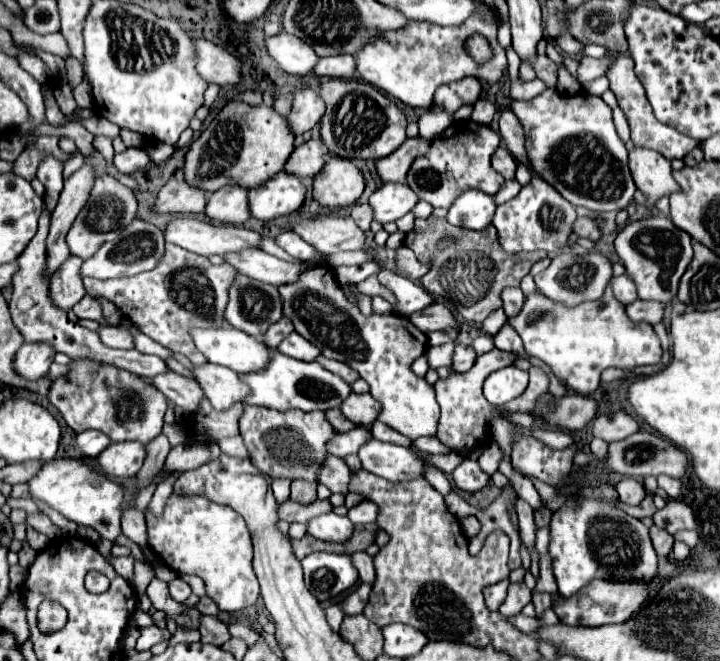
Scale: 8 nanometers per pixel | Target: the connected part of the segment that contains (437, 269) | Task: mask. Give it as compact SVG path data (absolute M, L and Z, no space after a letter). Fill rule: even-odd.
M428 216L424 220L416 218L414 228L406 234L404 246L408 246L422 264L430 266L430 270L420 278L420 284L434 298L450 302L468 322L482 322L490 312L502 308L500 292L506 286L520 286L520 280L530 272L532 264L546 256L546 252L508 254L502 250L494 226L476 232L452 226L448 220L436 216ZM444 238L456 238L456 244L450 244L438 252L438 242Z

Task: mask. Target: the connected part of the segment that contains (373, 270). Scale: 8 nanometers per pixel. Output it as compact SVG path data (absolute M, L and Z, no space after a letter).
M366 262L366 264L360 264L360 266L334 268L334 276L340 284L358 284L358 282L366 280L368 276L378 274L378 270L380 270L378 262Z

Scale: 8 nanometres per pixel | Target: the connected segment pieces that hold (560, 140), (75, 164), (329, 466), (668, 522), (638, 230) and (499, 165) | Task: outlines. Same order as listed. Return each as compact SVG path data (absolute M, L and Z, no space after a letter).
M546 88L532 100L512 100L510 110L518 116L528 136L526 152L532 170L570 204L594 212L618 212L630 204L636 186L628 170L628 150L616 134L610 106L600 96L584 90L570 96Z
M76 150L76 152L64 163L63 178L67 179L74 172L80 169L83 164L84 156L82 156L79 150Z
M328 456L326 464L322 466L322 472L318 476L318 482L324 484L326 488L330 488L334 494L344 494L346 496L350 476L352 476L352 470L348 468L348 464L342 458Z
M668 500L666 506L662 510L658 510L654 514L654 524L658 528L668 530L670 534L676 534L678 530L692 530L696 528L696 520L694 520L694 512L692 508L682 502L682 500Z
M660 214L626 224L616 238L616 252L626 266L626 274L638 288L638 298L666 304L676 298L682 272L692 260L692 238L684 230L676 228L668 216Z
M500 146L492 154L492 168L496 172L500 172L506 180L512 180L514 178L514 172L516 172L516 160L510 156L510 152L504 146Z

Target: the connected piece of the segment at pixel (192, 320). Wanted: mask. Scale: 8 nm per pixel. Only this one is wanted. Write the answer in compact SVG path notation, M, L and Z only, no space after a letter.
M166 244L166 256L162 264L150 272L142 272L130 278L84 278L84 288L94 298L106 298L118 306L118 310L130 318L138 328L170 348L172 352L180 352L192 360L194 366L204 364L204 354L194 346L190 336L192 328L222 328L224 326L224 310L228 304L228 288L236 278L236 268L230 264L214 266L208 258L182 250L176 244Z

